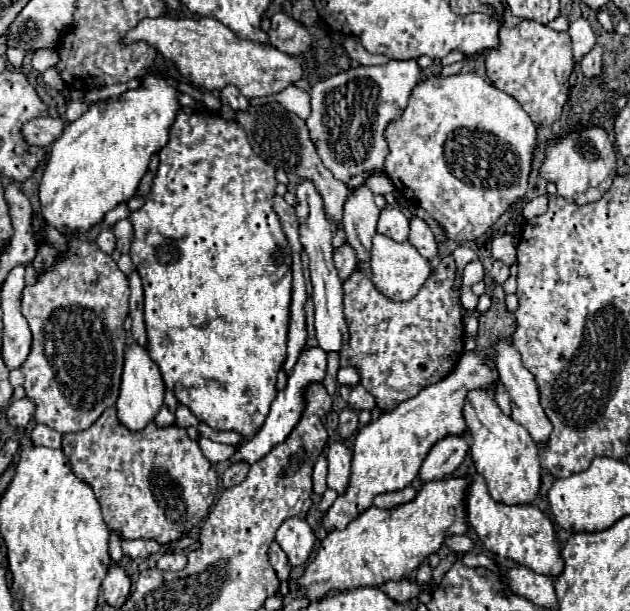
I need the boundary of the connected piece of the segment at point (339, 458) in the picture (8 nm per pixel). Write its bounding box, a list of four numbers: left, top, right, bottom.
[326,442,352,494]

